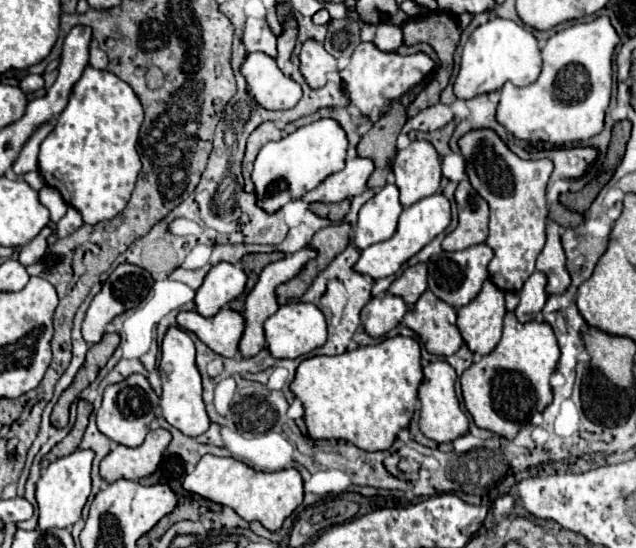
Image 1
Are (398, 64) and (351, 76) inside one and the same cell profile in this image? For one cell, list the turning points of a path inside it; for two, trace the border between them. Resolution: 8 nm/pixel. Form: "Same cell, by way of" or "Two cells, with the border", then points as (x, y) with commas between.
Same cell, by way of (376, 80)

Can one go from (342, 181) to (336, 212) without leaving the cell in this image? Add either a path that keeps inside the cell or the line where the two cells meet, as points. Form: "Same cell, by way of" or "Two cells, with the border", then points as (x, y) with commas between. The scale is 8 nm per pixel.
Two cells, with the border (309, 204), (315, 202), (339, 203), (340, 201), (346, 199), (351, 200)

